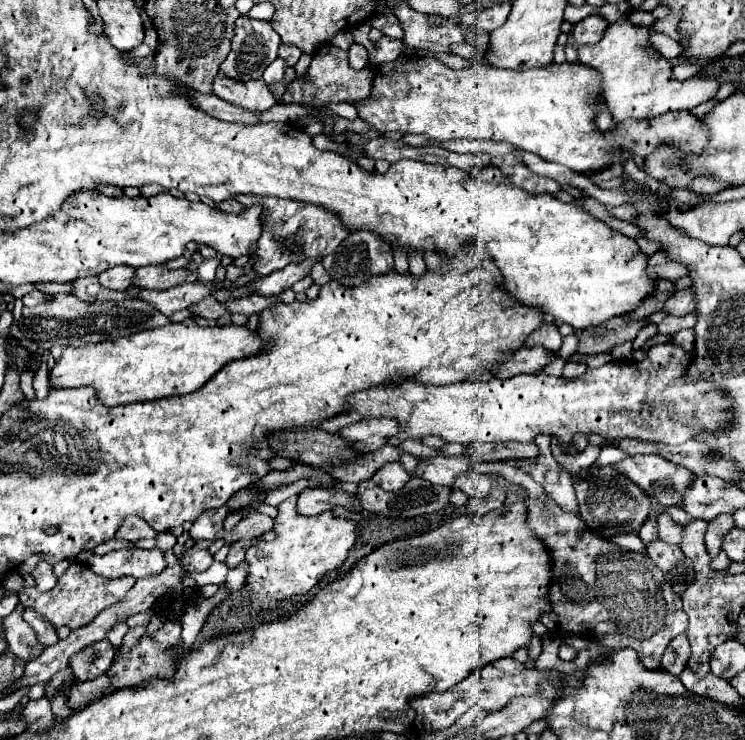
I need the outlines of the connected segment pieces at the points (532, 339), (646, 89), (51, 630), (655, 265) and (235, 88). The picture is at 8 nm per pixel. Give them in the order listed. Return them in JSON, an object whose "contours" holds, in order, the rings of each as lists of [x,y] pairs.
{"contours":[[[[540,324],[536,328],[536,332],[532,332],[532,336],[528,336],[526,344],[530,348],[532,346],[544,346],[544,348],[548,348],[552,352],[552,350],[558,350],[560,348],[562,336],[560,336],[556,324]]],[[[628,20],[610,24],[604,32],[604,38],[598,44],[592,46],[578,46],[578,62],[584,66],[594,68],[596,72],[602,74],[602,102],[608,106],[614,122],[624,122],[624,120],[644,120],[644,118],[654,118],[666,112],[678,112],[678,110],[692,110],[694,106],[708,102],[714,98],[718,90],[718,82],[714,80],[704,80],[704,78],[688,78],[684,82],[678,82],[672,78],[672,66],[668,64],[666,58],[650,58],[646,44],[650,44],[648,30],[632,26]]],[[[26,608],[24,610],[24,620],[36,630],[36,636],[38,636],[38,640],[40,640],[42,646],[52,646],[52,644],[58,642],[56,628],[48,620],[44,620],[40,614],[36,614],[34,610]]],[[[654,254],[654,256],[650,258],[650,262],[648,262],[646,272],[648,272],[650,276],[656,276],[658,280],[670,280],[670,282],[674,282],[674,280],[678,280],[680,276],[686,274],[686,266],[676,264],[676,262],[672,262],[672,260],[666,260],[666,258],[660,258],[658,254]]],[[[216,76],[212,82],[212,92],[230,104],[242,106],[246,110],[266,110],[276,104],[274,94],[268,90],[264,80],[228,80],[228,76]]]]}

